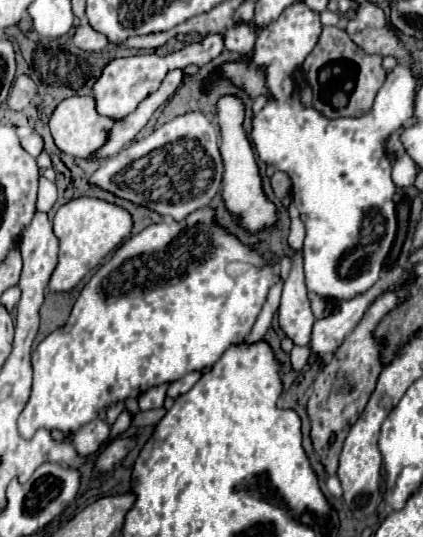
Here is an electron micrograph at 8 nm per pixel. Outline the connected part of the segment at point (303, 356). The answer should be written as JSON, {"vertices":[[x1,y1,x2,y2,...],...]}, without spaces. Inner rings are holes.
{"vertices":[[307,345,307,347,295,347,291,351,291,365,293,365,293,369,301,369,309,361,311,353,313,353,311,345]]}

